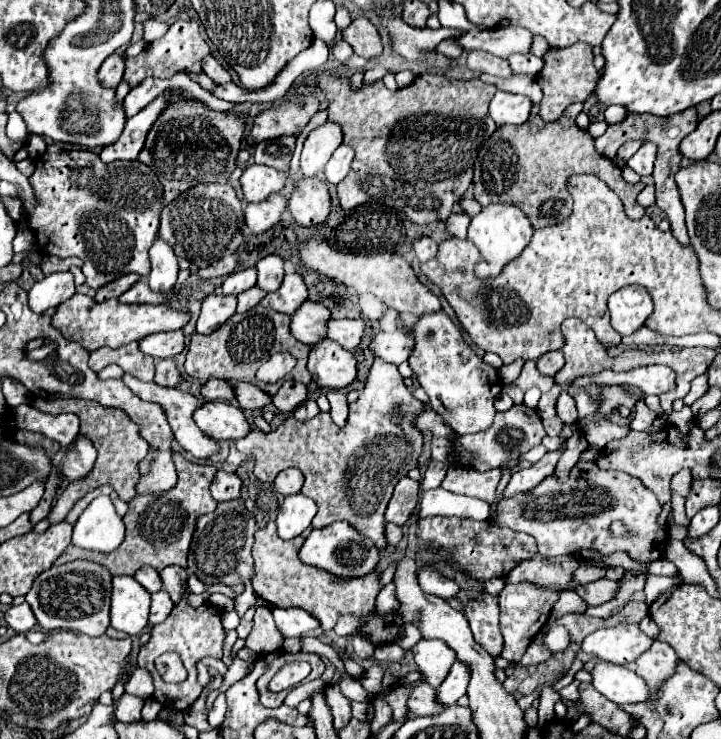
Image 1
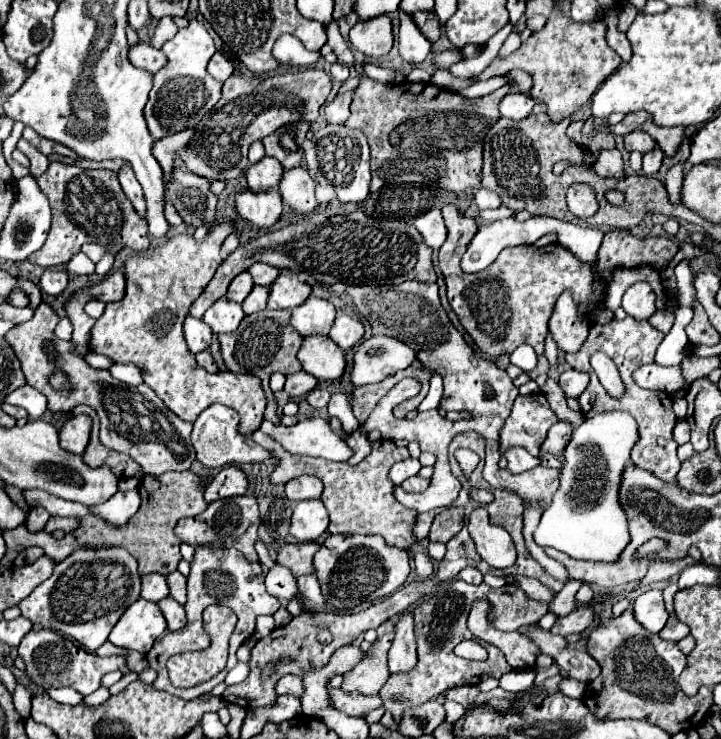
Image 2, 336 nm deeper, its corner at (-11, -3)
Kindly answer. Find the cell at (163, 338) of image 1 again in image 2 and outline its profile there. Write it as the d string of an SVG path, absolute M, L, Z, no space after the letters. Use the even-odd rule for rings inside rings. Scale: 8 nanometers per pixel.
M188 315L184 321L184 337L186 337L188 349L192 353L200 353L210 347L212 329L202 319L194 319L192 315Z

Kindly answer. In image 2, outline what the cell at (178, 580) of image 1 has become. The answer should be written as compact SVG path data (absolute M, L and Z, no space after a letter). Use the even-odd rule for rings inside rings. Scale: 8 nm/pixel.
M172 571L168 577L168 589L170 589L170 597L176 599L180 605L186 603L186 577L180 571Z

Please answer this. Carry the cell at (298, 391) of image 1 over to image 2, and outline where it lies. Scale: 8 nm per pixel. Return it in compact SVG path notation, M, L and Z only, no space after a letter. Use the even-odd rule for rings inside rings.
M300 371L300 373L292 373L292 375L286 375L286 385L284 385L284 391L292 397L292 399L300 399L304 397L306 393L310 393L314 387L316 387L316 377L308 375L306 371Z

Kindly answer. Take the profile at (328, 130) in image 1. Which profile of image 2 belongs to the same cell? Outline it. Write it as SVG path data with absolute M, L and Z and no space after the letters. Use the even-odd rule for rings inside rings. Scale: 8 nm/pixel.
M354 91L336 95L330 103L326 103L326 121L328 123L344 123L350 117L350 103L352 103L352 95Z

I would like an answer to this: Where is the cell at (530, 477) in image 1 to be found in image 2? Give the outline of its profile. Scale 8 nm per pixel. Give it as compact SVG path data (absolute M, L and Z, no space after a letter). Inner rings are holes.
M508 447L504 457L508 459L508 469L512 473L524 473L536 465L540 465L540 459L538 457L532 457L526 449L522 447Z

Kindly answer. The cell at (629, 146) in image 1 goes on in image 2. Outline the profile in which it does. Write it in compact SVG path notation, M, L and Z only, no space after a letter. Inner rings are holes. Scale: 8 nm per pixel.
M632 131L624 137L624 145L628 151L640 151L640 153L648 153L652 147L656 147L654 139L644 133L644 131Z

